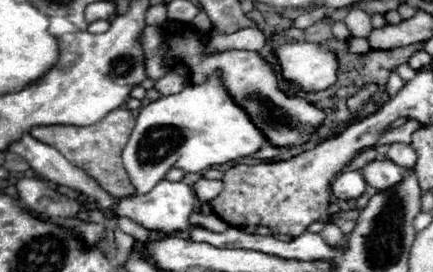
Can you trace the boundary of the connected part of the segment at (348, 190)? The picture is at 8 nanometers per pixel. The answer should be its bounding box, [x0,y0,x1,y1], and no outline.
[332,170,366,200]

